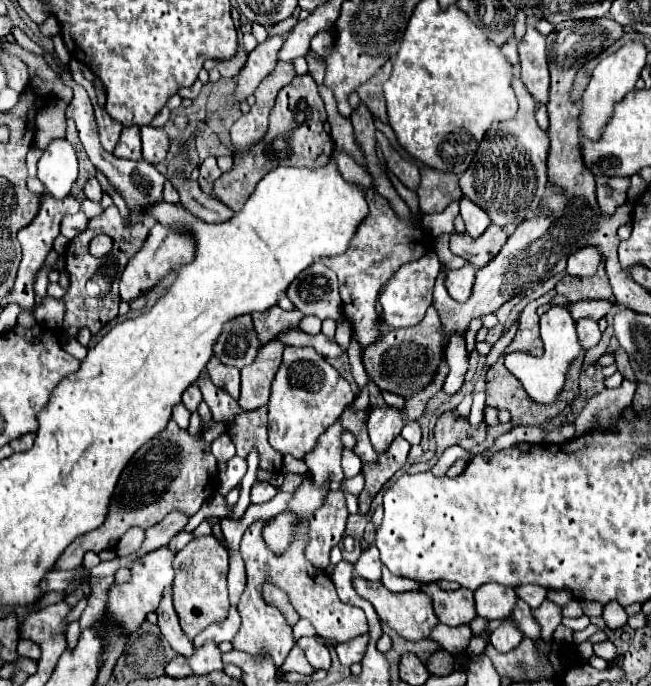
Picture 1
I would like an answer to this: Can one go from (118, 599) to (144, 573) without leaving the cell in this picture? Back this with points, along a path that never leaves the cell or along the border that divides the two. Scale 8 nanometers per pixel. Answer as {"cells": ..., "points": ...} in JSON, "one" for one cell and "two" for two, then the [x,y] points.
{"cells":"one","points":[[134,590]]}

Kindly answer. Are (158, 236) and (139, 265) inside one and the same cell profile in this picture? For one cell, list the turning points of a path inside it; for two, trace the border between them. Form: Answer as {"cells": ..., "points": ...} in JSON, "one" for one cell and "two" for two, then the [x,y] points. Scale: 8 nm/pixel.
{"cells":"one","points":[[148,251]]}

